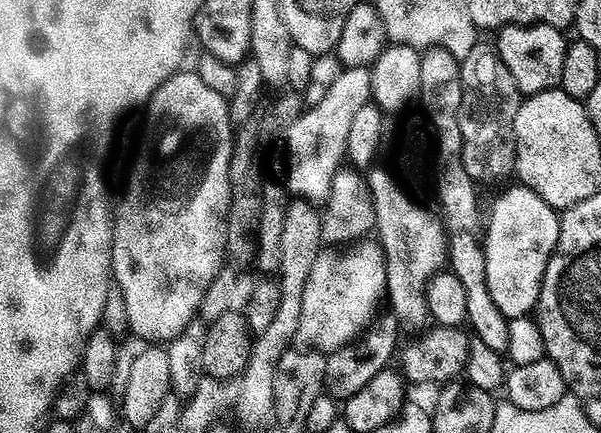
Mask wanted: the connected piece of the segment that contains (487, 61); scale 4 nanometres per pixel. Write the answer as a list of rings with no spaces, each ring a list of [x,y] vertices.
[[[480,40],[474,48],[470,48],[465,58],[460,59],[460,79],[462,104],[458,108],[458,129],[462,131],[462,164],[466,168],[466,176],[470,176],[477,184],[500,182],[508,177],[511,179],[516,168],[514,116],[518,116],[522,95],[518,84],[514,84],[514,76],[510,76],[510,68],[506,68],[502,56],[491,41]]]

